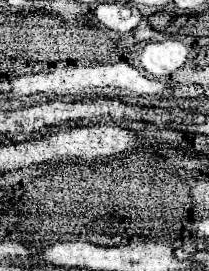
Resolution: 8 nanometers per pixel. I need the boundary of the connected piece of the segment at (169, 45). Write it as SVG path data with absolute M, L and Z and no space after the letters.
M156 31L154 39L150 39L148 45L142 49L142 57L138 57L138 61L142 61L142 69L154 75L154 79L166 79L178 75L182 63L186 65L188 59L190 49L186 49L182 41L170 37L164 31Z

